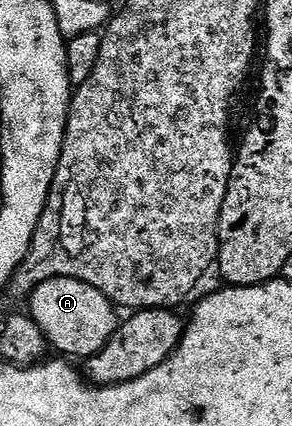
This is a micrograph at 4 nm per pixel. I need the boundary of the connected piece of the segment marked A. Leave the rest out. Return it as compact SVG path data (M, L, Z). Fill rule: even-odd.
M74 279L43 281L29 296L27 306L28 314L32 315L39 329L43 329L50 348L65 357L78 355L81 361L99 353L119 326L119 311L115 304L99 293L99 289Z

